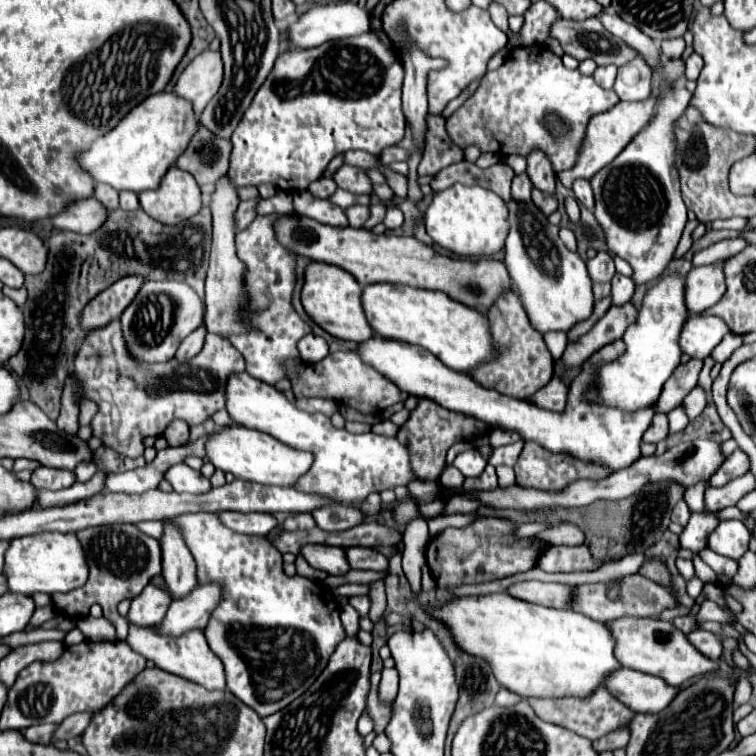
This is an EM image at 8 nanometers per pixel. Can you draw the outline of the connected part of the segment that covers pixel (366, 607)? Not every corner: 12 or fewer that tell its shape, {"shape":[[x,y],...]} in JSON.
{"shape":[[355,596],[349,604],[365,618],[371,610],[369,596]]}

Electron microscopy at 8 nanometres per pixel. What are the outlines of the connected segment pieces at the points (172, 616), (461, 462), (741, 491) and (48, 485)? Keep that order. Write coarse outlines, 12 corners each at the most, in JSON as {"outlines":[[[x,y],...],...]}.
{"outlines":[[[205,584],[173,600],[155,626],[163,636],[203,630],[219,584]],[[469,448],[455,458],[453,466],[463,476],[479,476],[487,460]],[[749,472],[719,488],[705,490],[705,508],[717,512],[735,506],[739,498],[755,490]],[[41,466],[33,472],[35,488],[63,490],[75,474]]]}

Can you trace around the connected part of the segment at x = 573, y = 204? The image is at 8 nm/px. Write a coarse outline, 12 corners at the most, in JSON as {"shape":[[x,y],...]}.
{"shape":[[567,197],[566,213],[573,223],[580,223],[580,207],[577,200]]}

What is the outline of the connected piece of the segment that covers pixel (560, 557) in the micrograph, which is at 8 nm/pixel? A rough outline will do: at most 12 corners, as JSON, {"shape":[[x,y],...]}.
{"shape":[[551,546],[545,572],[595,570],[587,546]]}

